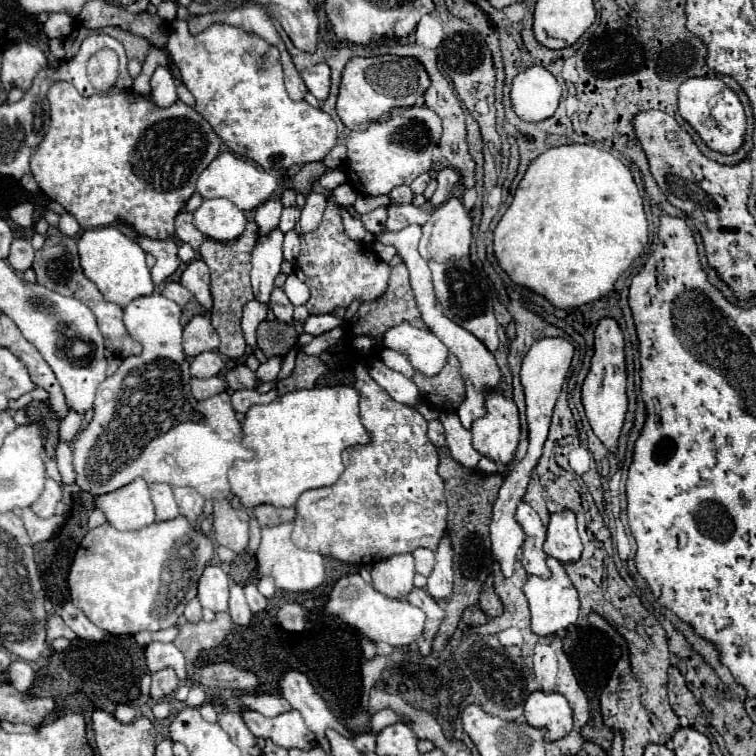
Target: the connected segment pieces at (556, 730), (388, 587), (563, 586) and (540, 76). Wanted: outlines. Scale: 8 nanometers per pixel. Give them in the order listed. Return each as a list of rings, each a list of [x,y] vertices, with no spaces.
[[[533,692],[525,702],[525,718],[533,728],[545,730],[547,740],[559,740],[573,728],[573,712],[569,702],[557,694]]]
[[[397,554],[373,564],[371,578],[375,590],[389,598],[401,598],[413,588],[415,562],[411,554]]]
[[[547,558],[547,566],[551,570],[551,578],[543,580],[543,578],[537,578],[537,576],[529,576],[529,580],[523,588],[525,596],[529,600],[529,608],[531,608],[531,628],[539,636],[549,636],[557,630],[573,626],[577,622],[579,606],[581,606],[579,594],[577,594],[573,582],[569,580],[563,564],[555,558]]]
[[[531,66],[517,74],[511,88],[513,110],[527,122],[541,122],[555,114],[561,100],[561,86],[543,66]]]

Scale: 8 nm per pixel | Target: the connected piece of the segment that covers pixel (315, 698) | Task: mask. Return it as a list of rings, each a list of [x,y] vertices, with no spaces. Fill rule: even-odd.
[[[297,670],[283,672],[279,678],[279,690],[281,690],[283,698],[295,710],[301,712],[301,716],[305,718],[305,724],[309,726],[309,730],[313,730],[317,734],[317,740],[327,750],[327,754],[329,754],[329,746],[325,740],[327,728],[335,728],[341,734],[349,734],[349,730],[333,716],[333,712],[327,708],[325,700],[315,692],[313,684],[309,682],[309,678],[303,672],[297,672]]]

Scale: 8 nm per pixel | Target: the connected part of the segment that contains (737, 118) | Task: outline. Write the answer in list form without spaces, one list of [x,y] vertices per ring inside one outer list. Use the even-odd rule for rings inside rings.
[[[691,78],[679,86],[679,114],[687,120],[703,142],[723,154],[733,154],[743,144],[745,136],[745,112],[739,96],[719,78]]]

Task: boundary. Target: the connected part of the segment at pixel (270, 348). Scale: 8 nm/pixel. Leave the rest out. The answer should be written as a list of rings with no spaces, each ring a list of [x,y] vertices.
[[[263,320],[257,328],[257,346],[265,352],[267,358],[287,354],[297,340],[295,328],[281,320]]]

